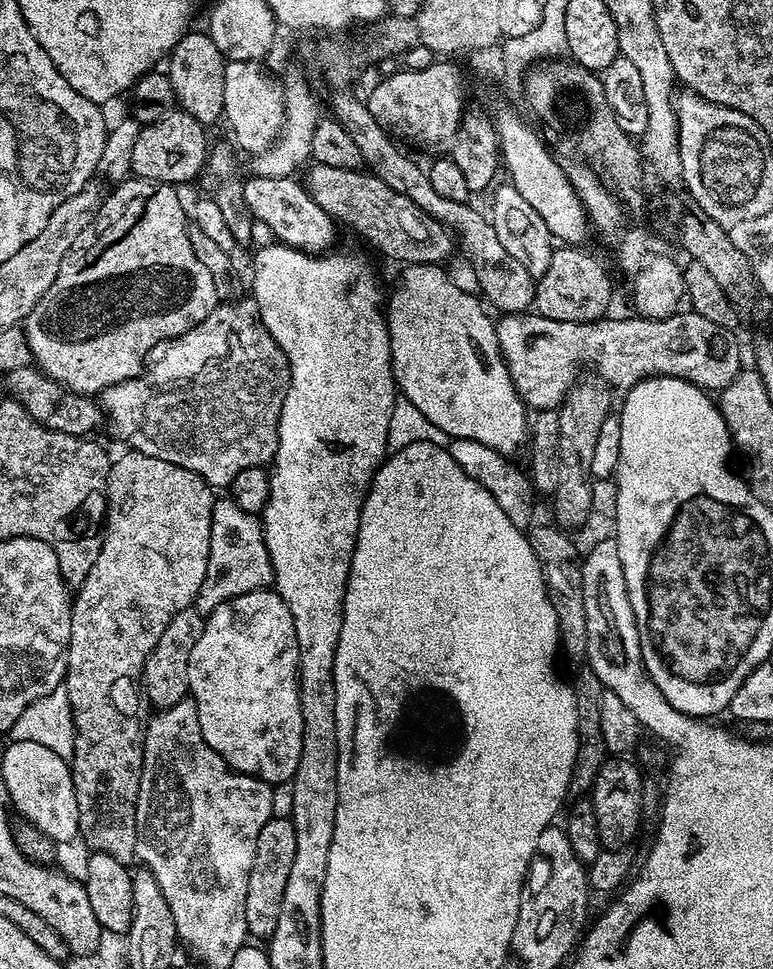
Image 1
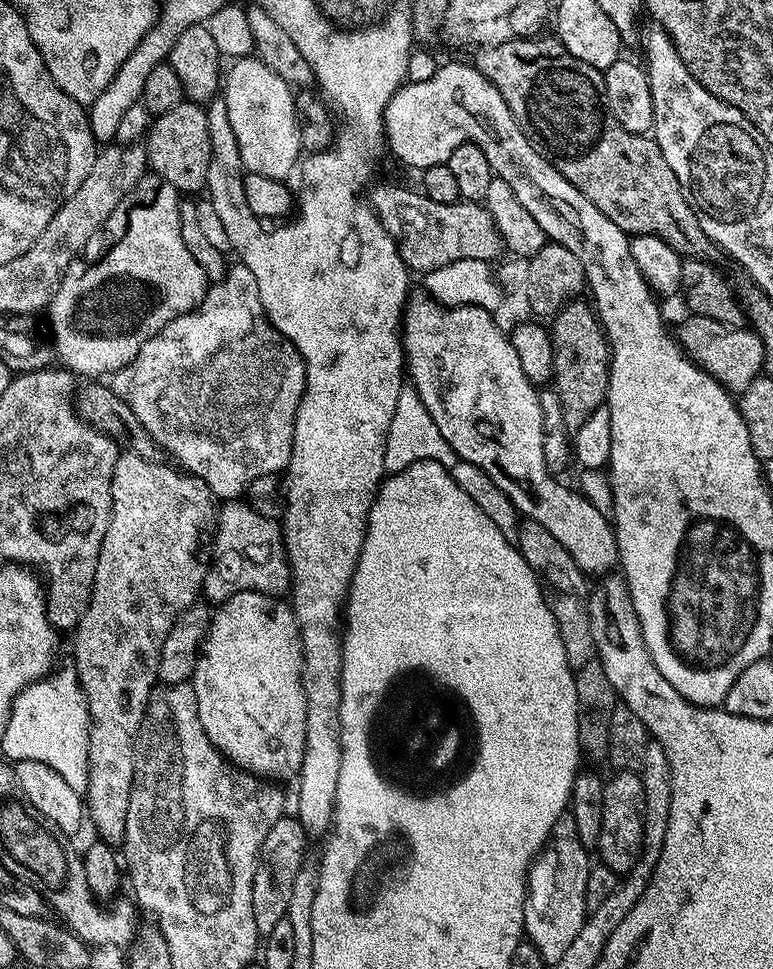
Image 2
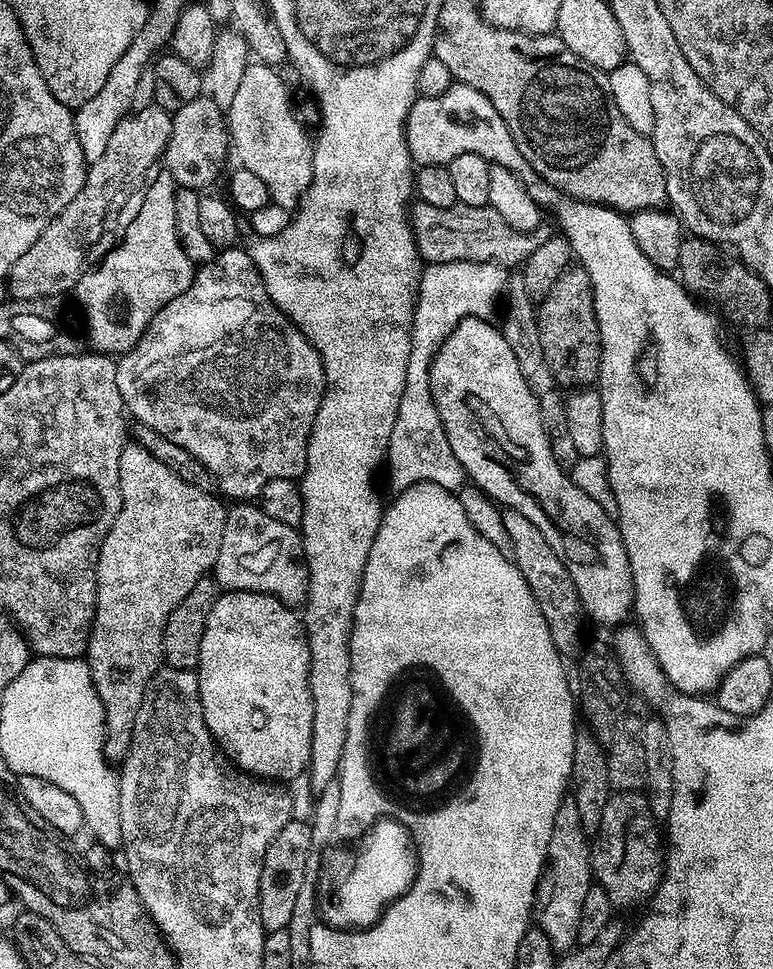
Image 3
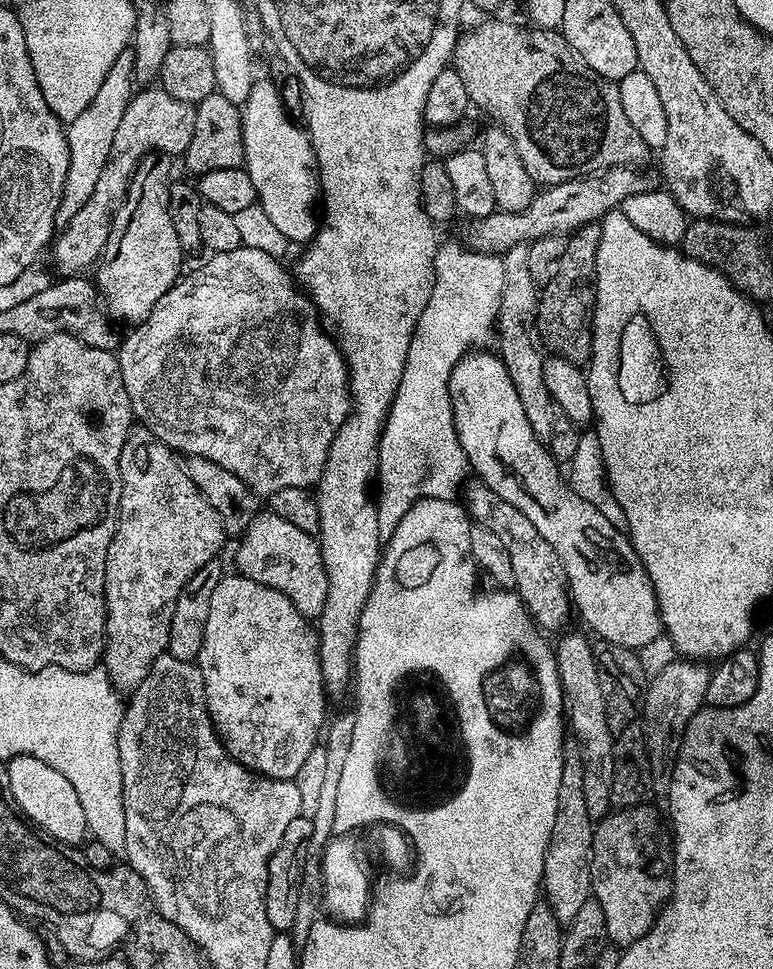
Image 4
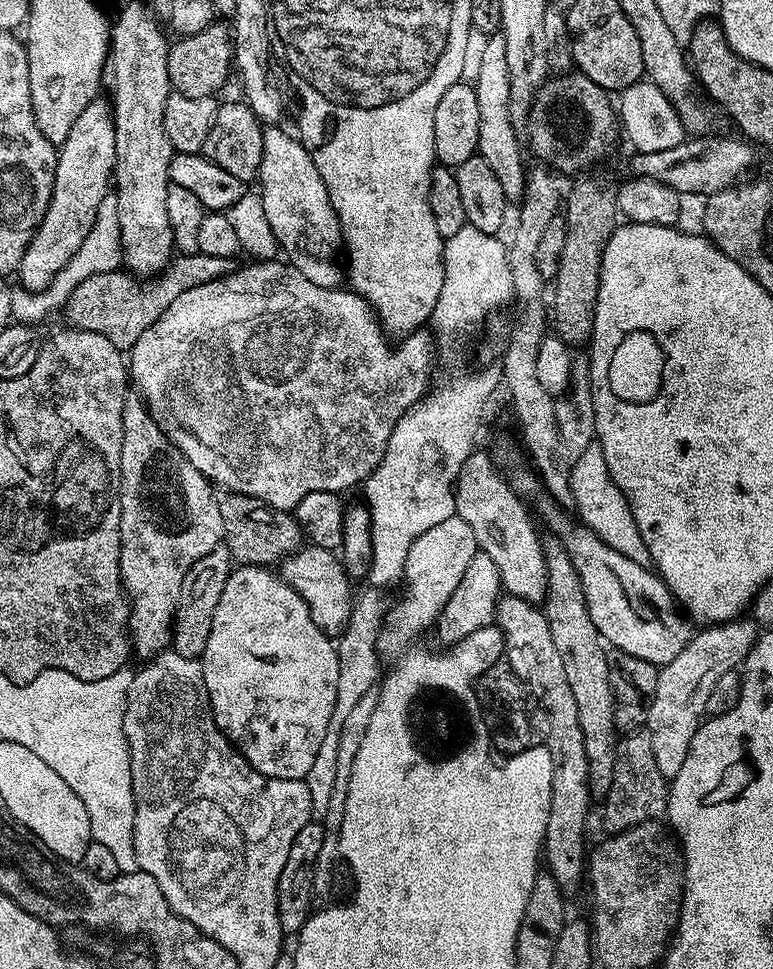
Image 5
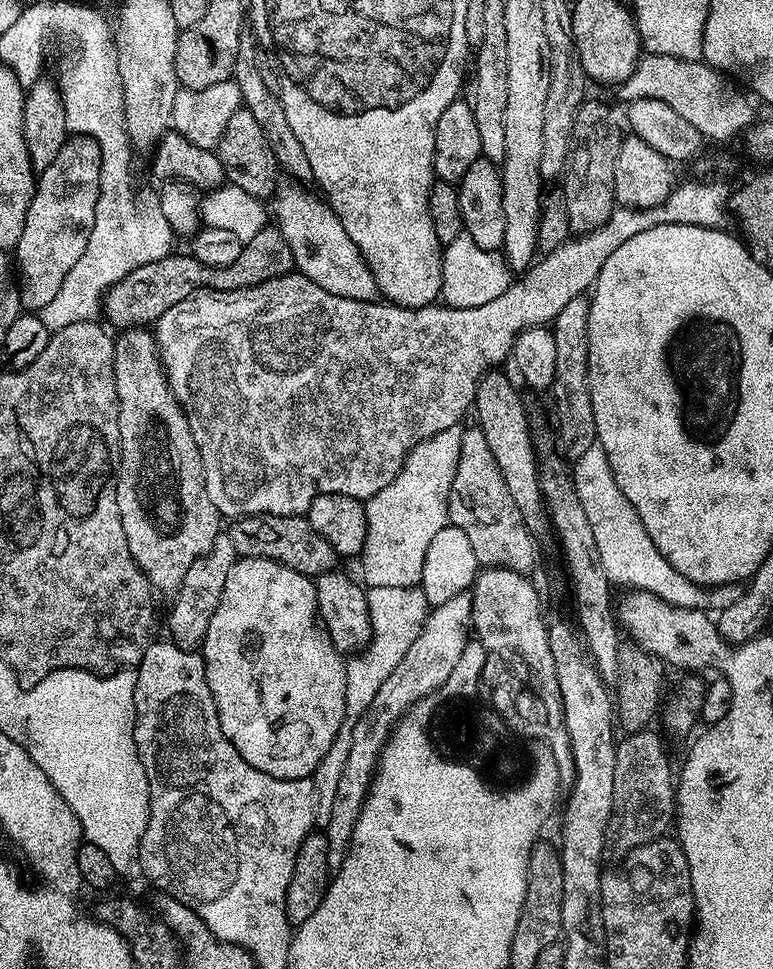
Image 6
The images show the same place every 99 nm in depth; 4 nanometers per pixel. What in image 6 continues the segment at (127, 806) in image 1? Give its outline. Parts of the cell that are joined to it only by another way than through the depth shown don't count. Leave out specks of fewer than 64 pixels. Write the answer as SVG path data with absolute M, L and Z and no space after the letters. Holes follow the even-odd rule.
M147 327L130 328L121 331L115 337L116 353L114 354L114 382L116 383L116 393L120 401L118 402L118 434L120 435L120 458L118 461L118 475L116 478L116 501L118 502L118 514L122 518L122 530L126 530L126 542L130 546L130 554L134 562L146 574L146 578L152 583L153 589L157 593L168 592L175 594L182 586L182 578L186 578L186 570L194 566L194 562L210 546L214 546L216 537L221 535L222 517L217 512L214 502L206 494L204 485L204 471L202 470L202 458L198 446L194 442L194 434L190 430L190 422L184 416L180 408L180 403L174 398L174 394L168 385L168 375L164 373L164 367L160 365L160 357L156 350L155 335Z

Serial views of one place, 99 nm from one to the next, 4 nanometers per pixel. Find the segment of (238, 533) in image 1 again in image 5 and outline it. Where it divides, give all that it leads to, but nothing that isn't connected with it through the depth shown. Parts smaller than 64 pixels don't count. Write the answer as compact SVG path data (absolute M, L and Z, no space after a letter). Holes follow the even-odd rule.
M311 542L305 543L298 551L285 557L279 565L278 575L300 595L302 602L306 602L310 618L314 618L314 626L333 638L339 637L347 628L348 621L352 619L354 591L352 592L348 569L333 549Z

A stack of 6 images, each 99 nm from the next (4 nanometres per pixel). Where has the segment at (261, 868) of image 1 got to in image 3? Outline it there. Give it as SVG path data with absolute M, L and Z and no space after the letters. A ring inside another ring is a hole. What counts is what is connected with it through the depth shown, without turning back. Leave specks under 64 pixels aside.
M290 819L286 826L282 826L282 830L278 830L278 834L274 834L274 842L270 842L262 862L262 878L258 890L258 914L262 914L265 933L271 934L287 928L290 918L294 918L294 905L306 878L306 862L313 850L311 823Z

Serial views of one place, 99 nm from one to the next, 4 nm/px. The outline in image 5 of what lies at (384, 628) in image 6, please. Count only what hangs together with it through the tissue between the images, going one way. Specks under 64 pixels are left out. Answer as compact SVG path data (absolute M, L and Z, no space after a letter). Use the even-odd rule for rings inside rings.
M365 587L365 592L352 601L352 619L347 628L340 633L336 644L338 654L338 698L334 706L334 714L330 718L330 726L326 726L326 738L322 738L322 746L318 746L318 754L310 766L306 783L310 790L310 806L312 820L322 822L326 818L326 810L330 806L330 790L334 790L334 774L338 770L338 734L342 734L342 722L346 722L346 714L358 698L369 695L377 687L381 679L380 664L376 661L376 635L382 632L382 621L390 611L390 600L384 597L383 587Z

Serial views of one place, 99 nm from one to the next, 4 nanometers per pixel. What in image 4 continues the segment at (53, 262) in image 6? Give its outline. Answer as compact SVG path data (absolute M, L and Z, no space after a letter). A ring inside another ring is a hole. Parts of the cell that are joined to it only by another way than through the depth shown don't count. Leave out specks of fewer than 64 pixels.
M131 47L124 48L118 58L114 58L114 66L106 70L106 78L98 94L94 94L94 102L78 114L67 125L68 149L70 150L70 166L66 172L64 183L64 197L56 211L57 225L67 224L86 202L90 202L90 194L94 194L94 186L102 175L102 170L110 158L110 146L114 146L114 130L122 123L122 114L126 114L126 106L132 101L134 95L134 77L136 75L136 54Z

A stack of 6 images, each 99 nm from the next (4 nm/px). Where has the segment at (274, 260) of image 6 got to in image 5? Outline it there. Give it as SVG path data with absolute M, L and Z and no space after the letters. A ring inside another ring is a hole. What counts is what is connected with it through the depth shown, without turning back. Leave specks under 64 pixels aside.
M196 252L193 256L180 254L169 259L165 268L147 278L137 279L124 270L90 274L90 278L86 278L86 282L78 282L74 294L70 294L66 305L67 323L73 328L90 330L110 338L118 349L130 350L134 342L138 342L138 338L142 338L142 334L146 334L146 330L162 318L162 310L166 310L178 294L186 294L186 290L194 290L194 286L211 280L221 280L233 267L229 258L214 258L210 254Z

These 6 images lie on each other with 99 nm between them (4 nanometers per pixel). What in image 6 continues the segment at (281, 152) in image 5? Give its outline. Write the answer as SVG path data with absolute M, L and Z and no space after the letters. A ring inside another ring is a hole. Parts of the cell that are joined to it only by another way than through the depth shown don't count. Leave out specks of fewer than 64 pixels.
M299 182L288 183L292 184L281 183L277 187L270 200L270 212L275 227L279 228L284 241L290 246L295 271L310 278L314 286L322 286L326 294L334 294L338 298L375 301L380 296L376 275L364 261L358 246L350 242L350 234L346 234L331 206L305 185Z

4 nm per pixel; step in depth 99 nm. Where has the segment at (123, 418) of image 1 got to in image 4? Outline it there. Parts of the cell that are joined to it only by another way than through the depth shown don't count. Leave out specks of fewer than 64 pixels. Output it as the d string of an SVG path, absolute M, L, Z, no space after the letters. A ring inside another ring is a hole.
M242 246L238 250L217 252L207 258L209 260L198 265L189 276L188 273L181 275L175 286L166 290L166 294L160 299L158 306L154 306L152 313L141 324L135 325L129 331L132 332L129 336L123 337L118 349L118 359L122 370L122 382L130 398L132 415L169 448L185 457L210 458L210 462L226 466L226 470L238 474L238 478L242 478L242 482L246 482L246 486L257 494L271 494L290 486L311 489L319 485L320 475L324 472L328 451L334 442L336 431L350 415L352 398L348 361L335 339L327 331L320 332L322 320L312 297L301 291L293 273L289 269L287 272L277 257L266 254L263 250Z

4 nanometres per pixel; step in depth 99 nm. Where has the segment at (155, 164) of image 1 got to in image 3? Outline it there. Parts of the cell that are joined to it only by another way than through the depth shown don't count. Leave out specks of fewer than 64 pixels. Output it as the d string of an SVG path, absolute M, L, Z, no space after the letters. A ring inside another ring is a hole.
M207 94L194 98L194 102L186 102L186 106L172 113L172 129L164 147L162 164L179 187L211 189L208 187L219 178L228 156L230 160L228 117Z

